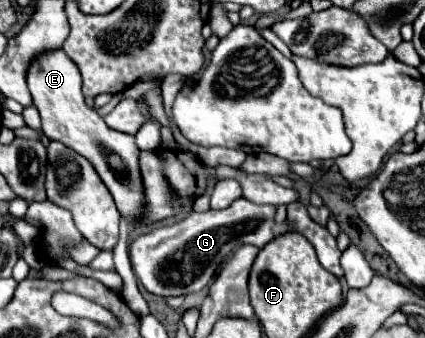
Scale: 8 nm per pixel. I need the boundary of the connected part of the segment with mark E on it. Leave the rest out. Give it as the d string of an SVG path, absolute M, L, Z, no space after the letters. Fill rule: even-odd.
M59 49L45 53L33 61L27 77L29 91L33 95L33 105L41 115L41 129L51 141L61 141L65 147L73 149L81 157L85 157L109 193L115 199L115 205L127 225L137 229L143 221L145 213L145 187L139 171L139 147L135 143L135 135L127 135L121 131L113 131L105 125L105 121L95 113L95 109L85 105L81 93L81 75L75 63Z

